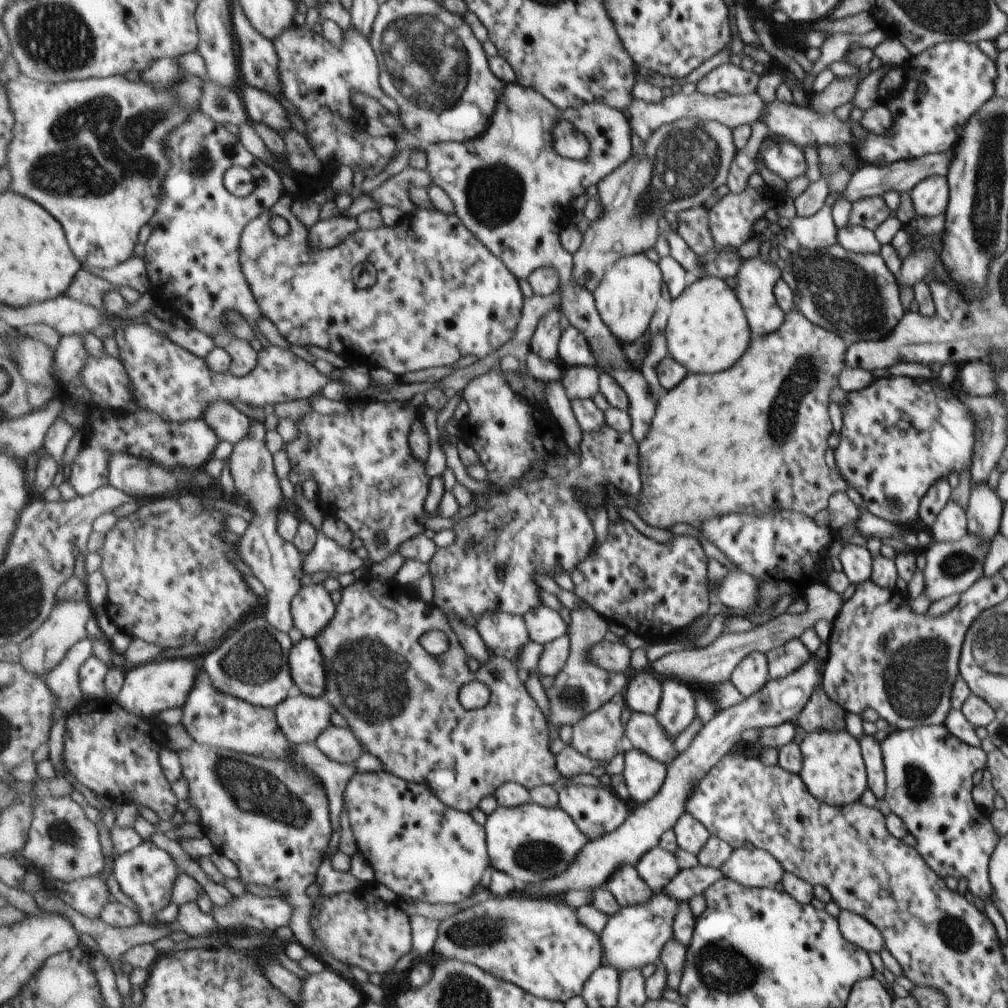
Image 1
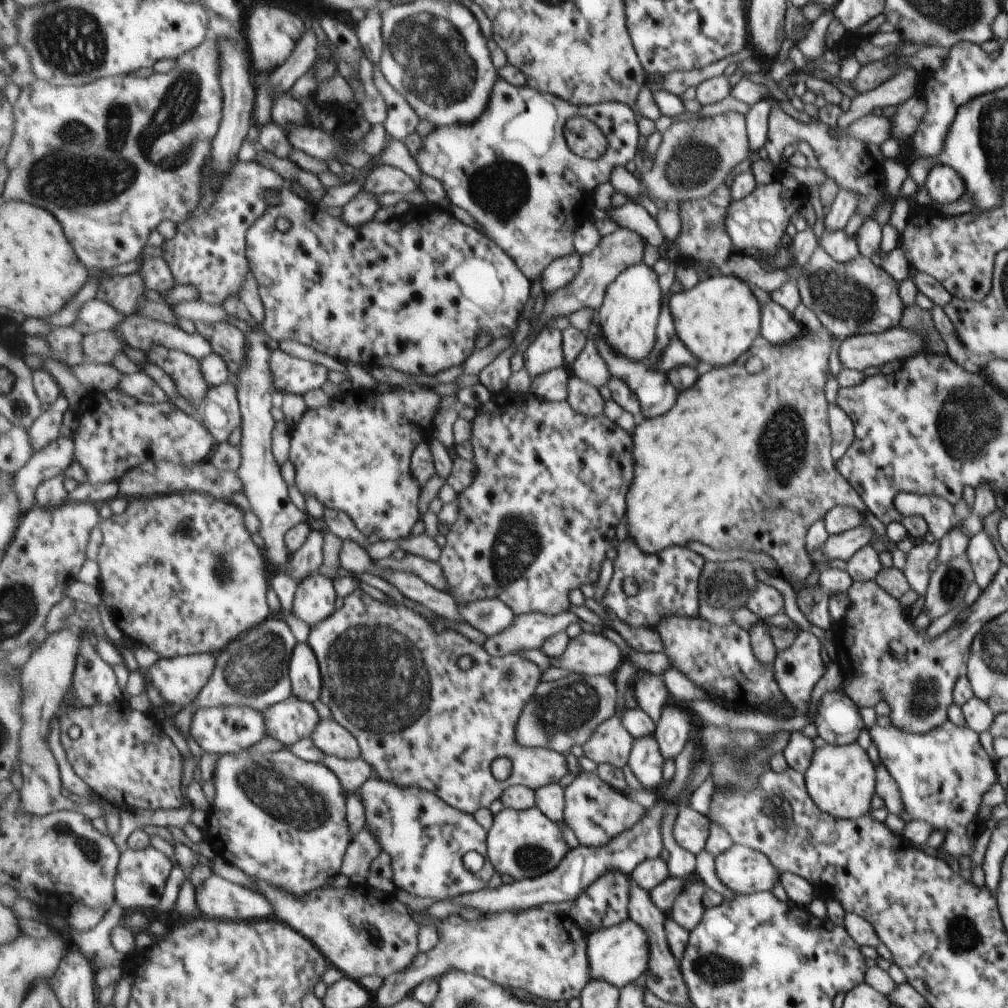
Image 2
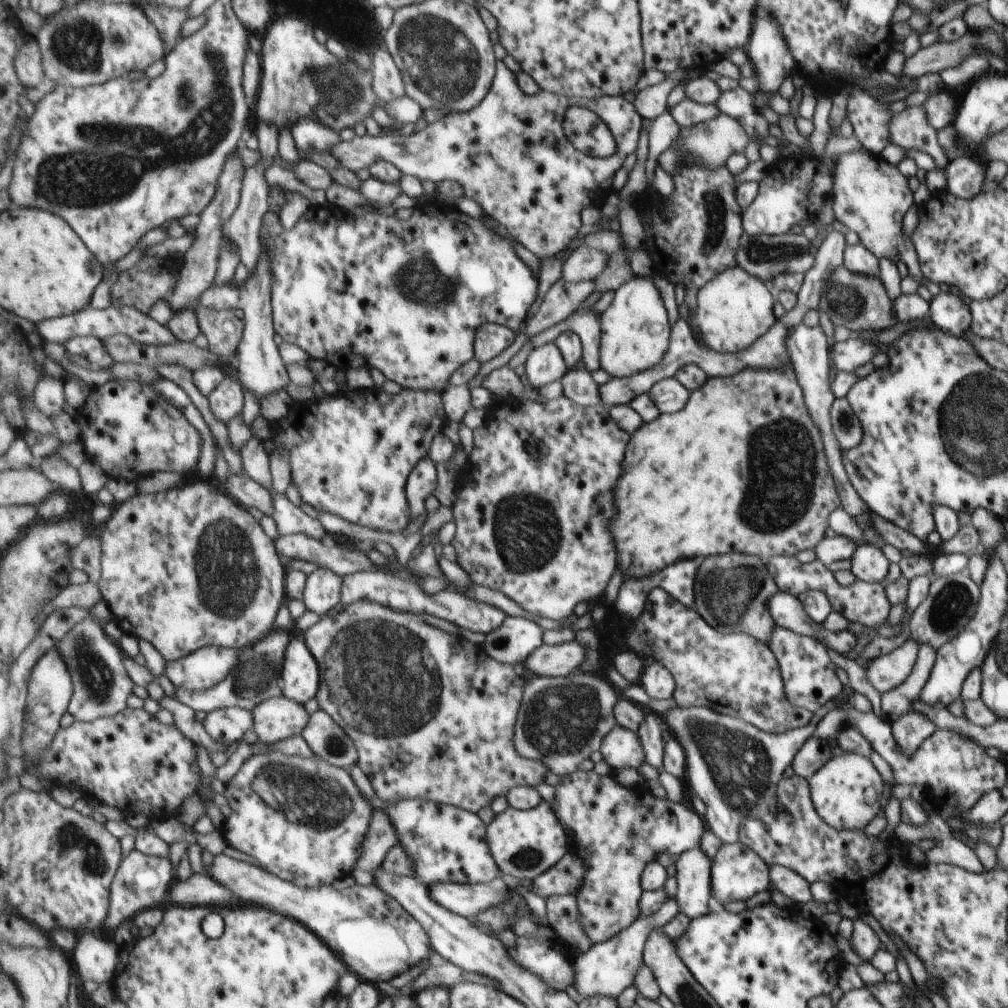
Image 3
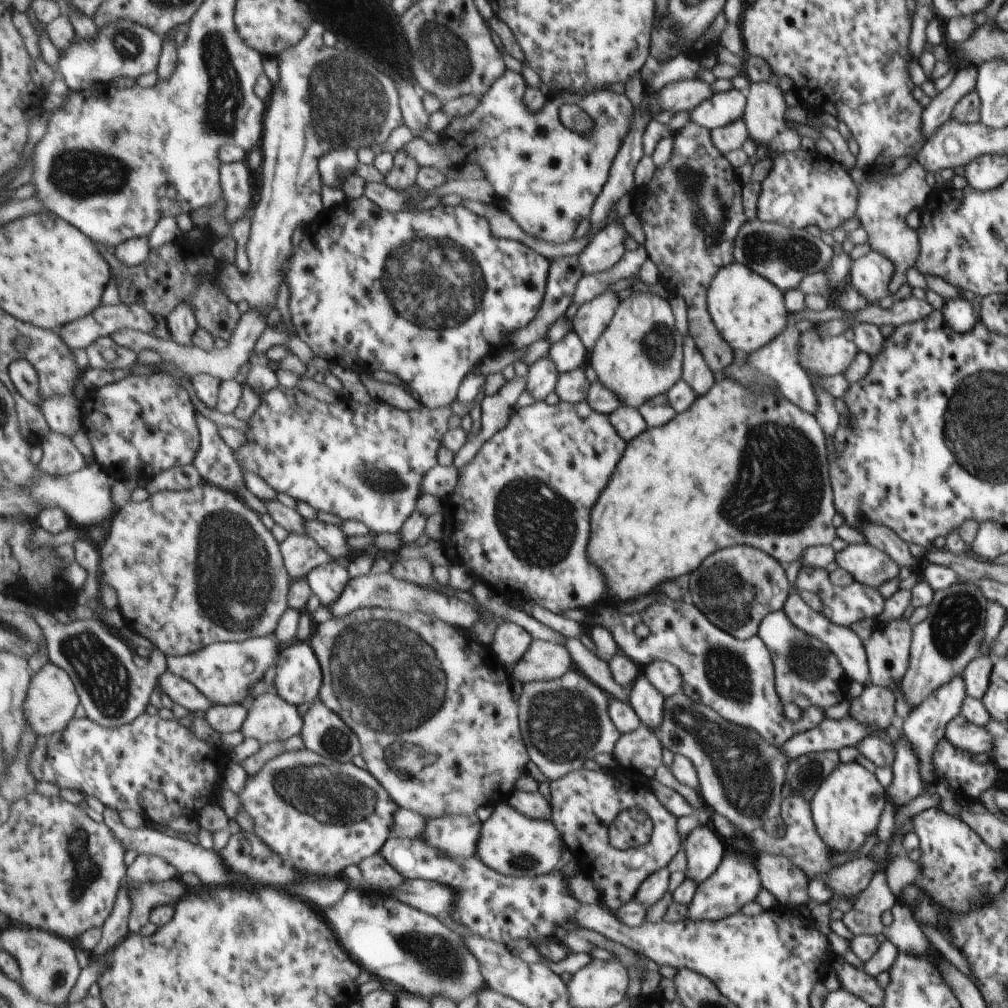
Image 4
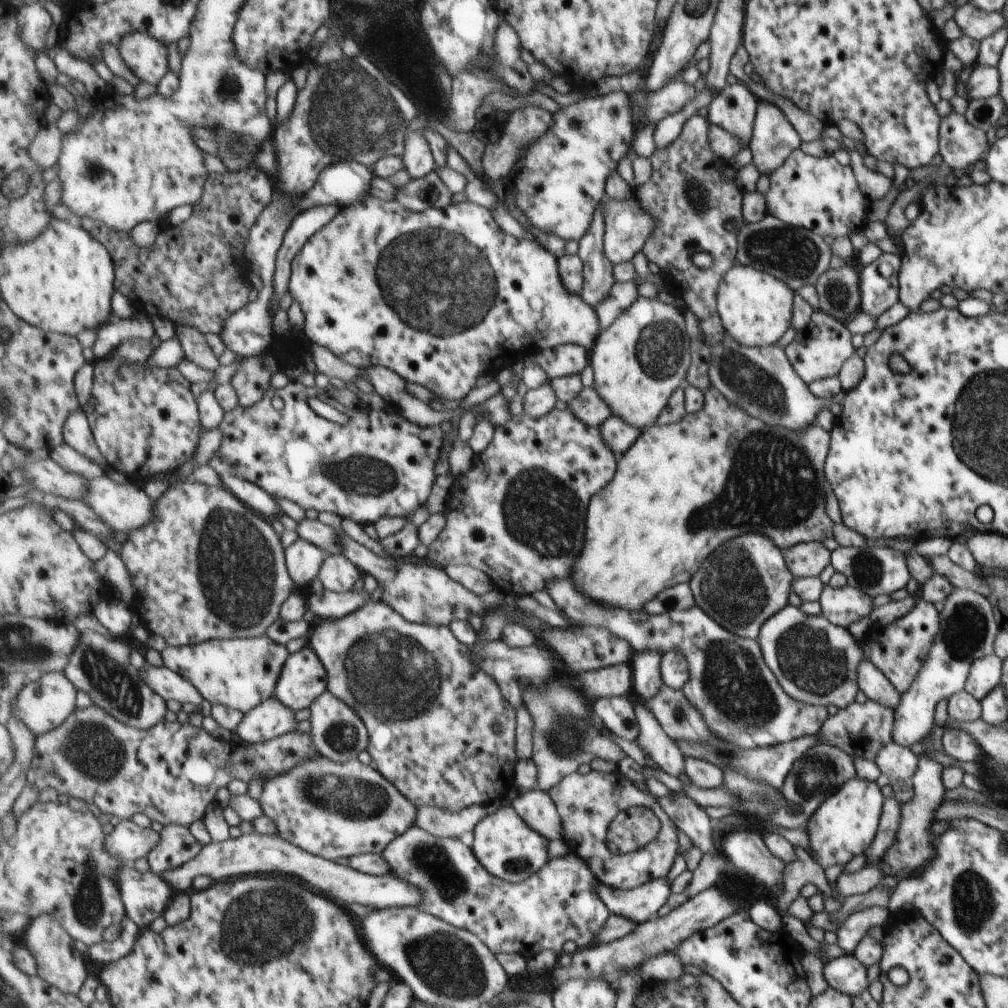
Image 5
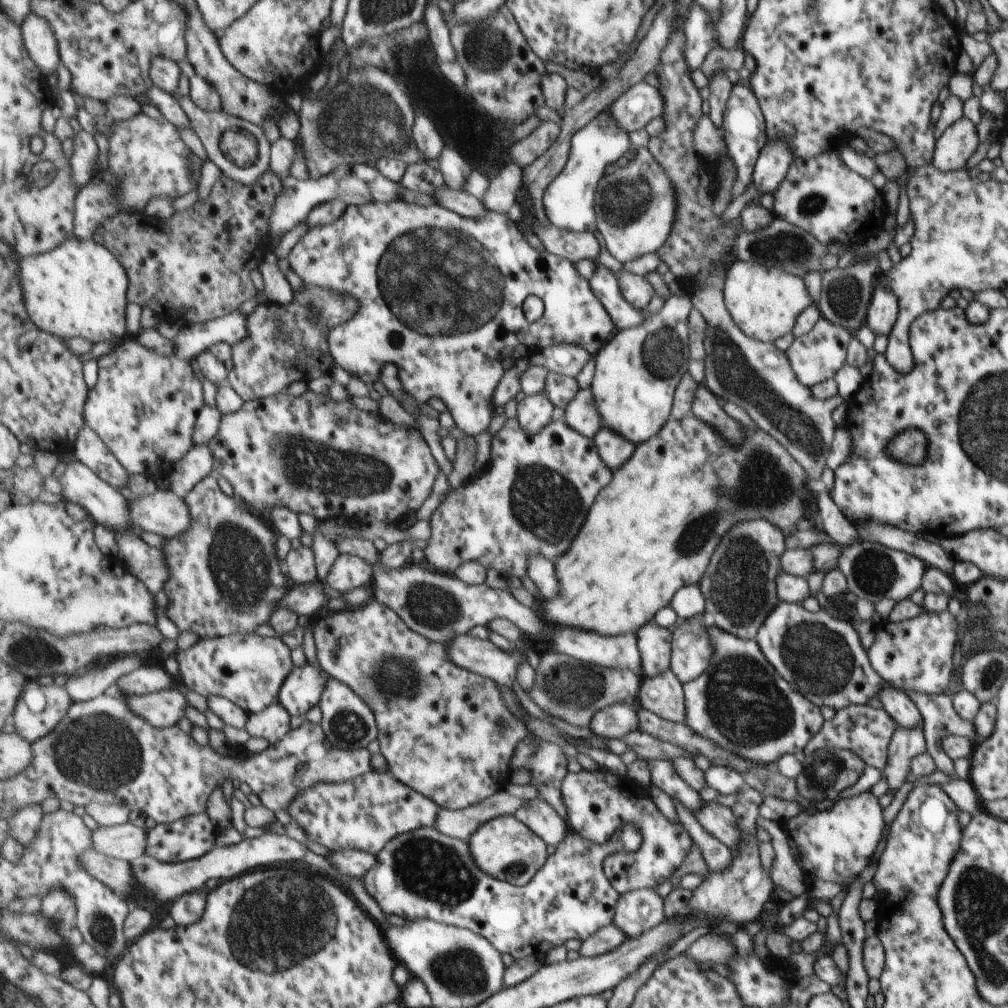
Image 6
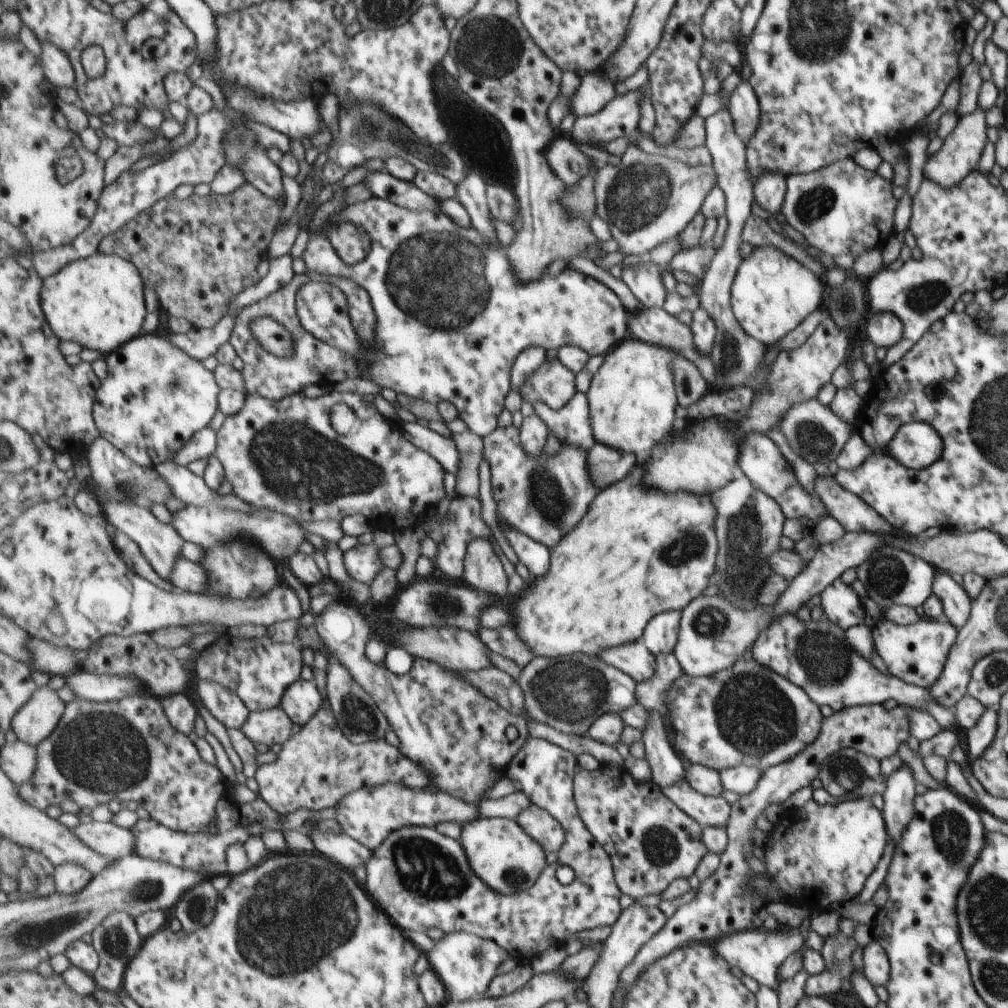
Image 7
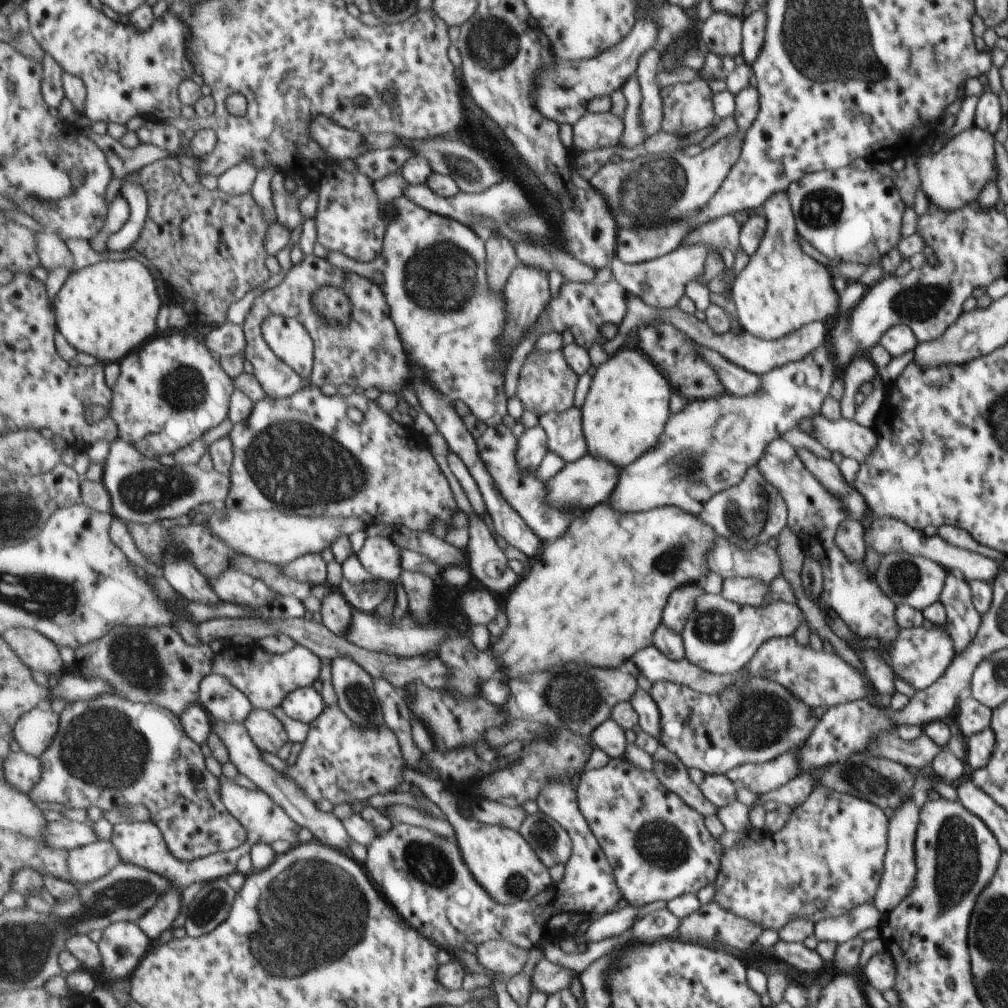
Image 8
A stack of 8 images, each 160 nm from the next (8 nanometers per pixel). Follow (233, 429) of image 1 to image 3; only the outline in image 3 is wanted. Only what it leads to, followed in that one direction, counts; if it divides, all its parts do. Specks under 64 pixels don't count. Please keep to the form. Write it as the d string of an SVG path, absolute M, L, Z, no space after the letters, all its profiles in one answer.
M226 376L225 380L210 394L209 400L215 414L228 424L243 412L245 392L237 377Z

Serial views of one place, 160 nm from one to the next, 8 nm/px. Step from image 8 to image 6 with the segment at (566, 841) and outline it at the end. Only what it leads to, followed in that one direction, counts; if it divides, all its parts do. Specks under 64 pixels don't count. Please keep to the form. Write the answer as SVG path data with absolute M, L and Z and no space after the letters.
M540 796L523 805L515 815L549 846L558 847L567 836L569 826L566 820L550 802Z

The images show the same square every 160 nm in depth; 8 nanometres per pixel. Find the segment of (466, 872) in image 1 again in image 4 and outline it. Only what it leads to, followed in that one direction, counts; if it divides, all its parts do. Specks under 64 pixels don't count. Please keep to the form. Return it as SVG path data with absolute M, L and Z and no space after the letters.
M477 814L428 818L422 838L453 858L468 859L478 854L483 826Z

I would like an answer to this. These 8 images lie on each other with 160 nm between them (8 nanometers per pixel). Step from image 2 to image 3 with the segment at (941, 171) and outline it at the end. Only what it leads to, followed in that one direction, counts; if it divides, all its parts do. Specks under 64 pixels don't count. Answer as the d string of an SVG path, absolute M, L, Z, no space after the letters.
M971 156L957 157L944 167L946 188L960 199L972 199L981 192L987 161Z

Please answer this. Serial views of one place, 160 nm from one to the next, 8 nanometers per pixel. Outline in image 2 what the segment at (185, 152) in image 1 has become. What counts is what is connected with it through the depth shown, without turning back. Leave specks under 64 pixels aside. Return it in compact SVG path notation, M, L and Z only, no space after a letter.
M237 161L228 176L221 182L213 181L214 173L210 164L202 169L202 201L188 221L176 224L176 235L165 240L163 258L170 264L178 284L194 284L200 290L201 300L212 305L221 305L229 294L236 294L239 300L240 288L247 282L249 260L245 256L247 248L247 230L259 220L268 210L268 192L279 191L284 178L273 169L262 167L257 161Z

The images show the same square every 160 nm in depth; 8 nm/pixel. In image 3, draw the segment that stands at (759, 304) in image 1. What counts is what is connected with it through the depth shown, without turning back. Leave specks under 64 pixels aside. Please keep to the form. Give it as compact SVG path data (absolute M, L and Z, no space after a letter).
M799 323L792 329L788 329L785 344L796 380L803 390L804 403L807 405L808 412L811 414L812 420L819 430L820 439L823 441L824 455L831 466L835 483L837 484L837 488L839 488L842 509L848 515L851 515L851 518L854 518L854 521L860 526L862 538L865 542L868 545L881 548L886 543L882 539L882 536L872 527L870 510L859 498L859 495L849 482L844 465L842 464L843 453L841 453L840 444L837 442L836 436L832 431L831 408L836 396L832 393L831 389L828 338L819 325L807 327L803 323Z

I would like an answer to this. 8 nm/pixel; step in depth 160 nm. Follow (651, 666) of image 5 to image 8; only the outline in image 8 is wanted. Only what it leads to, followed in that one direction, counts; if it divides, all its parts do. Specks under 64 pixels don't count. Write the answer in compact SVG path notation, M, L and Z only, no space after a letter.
M685 584L685 586L681 586L681 588L677 588L672 592L667 601L667 606L664 608L663 619L661 620L661 624L665 628L680 634L695 610L696 601L704 595L701 586Z

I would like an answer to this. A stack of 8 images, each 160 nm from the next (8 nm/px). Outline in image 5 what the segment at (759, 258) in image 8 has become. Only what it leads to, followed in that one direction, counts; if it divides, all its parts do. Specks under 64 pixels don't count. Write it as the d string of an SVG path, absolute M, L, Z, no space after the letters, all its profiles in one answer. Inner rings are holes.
M757 100L748 148L759 174L771 174L801 144L783 113L773 104ZM739 263L725 271L716 291L716 311L727 336L743 347L775 345L779 336L789 328L792 288L785 281Z

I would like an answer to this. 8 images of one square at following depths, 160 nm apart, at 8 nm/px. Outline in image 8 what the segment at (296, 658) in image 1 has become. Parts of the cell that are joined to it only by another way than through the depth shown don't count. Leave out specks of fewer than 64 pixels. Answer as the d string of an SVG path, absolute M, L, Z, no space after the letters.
M311 686L291 692L282 704L283 712L291 719L307 725L316 723L325 711L326 703L322 694Z

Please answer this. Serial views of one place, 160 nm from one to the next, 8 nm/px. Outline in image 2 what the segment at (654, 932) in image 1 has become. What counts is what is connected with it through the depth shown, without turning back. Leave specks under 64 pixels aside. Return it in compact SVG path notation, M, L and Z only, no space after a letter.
M633 919L617 926L588 934L588 957L591 962L591 980L605 981L622 989L639 976L646 975L649 968L650 936Z

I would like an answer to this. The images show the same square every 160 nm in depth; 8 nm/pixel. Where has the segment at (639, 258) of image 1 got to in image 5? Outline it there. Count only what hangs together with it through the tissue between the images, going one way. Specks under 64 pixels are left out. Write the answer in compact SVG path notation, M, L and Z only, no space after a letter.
M646 294L639 297L617 320L597 339L591 351L590 366L594 372L594 389L610 406L613 416L622 418L627 424L640 428L643 432L648 424L659 419L660 412L668 404L673 390L681 386L687 378L690 360L690 338L685 328L686 308L684 301L675 296L670 304L650 299Z

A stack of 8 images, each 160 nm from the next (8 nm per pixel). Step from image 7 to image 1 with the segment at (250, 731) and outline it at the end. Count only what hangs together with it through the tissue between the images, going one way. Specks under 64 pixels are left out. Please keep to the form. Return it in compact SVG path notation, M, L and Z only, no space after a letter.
M294 692L276 707L277 721L293 744L313 744L333 725L336 709L324 698Z

